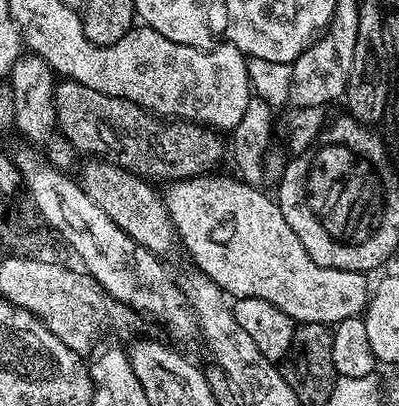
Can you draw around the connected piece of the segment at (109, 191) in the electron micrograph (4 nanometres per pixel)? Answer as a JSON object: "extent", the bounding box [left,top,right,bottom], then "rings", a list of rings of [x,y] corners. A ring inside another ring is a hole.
{"extent":[79,156,179,256],"rings":[[[93,156],[86,162],[89,163],[79,173],[83,192],[87,192],[87,196],[91,196],[91,200],[95,200],[95,204],[99,204],[99,208],[103,208],[103,212],[107,212],[107,216],[111,216],[111,220],[115,220],[115,224],[119,224],[119,228],[131,236],[131,240],[143,244],[143,248],[158,256],[171,253],[179,239],[165,207],[164,197],[153,191],[154,183],[124,170],[112,160]]]}

